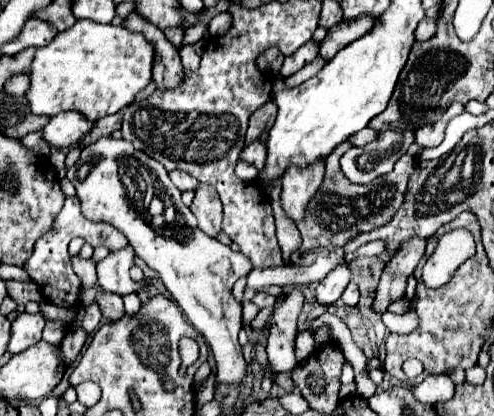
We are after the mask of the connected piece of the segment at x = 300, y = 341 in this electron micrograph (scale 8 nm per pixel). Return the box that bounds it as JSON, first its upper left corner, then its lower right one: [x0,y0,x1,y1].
[295,332,313,362]

